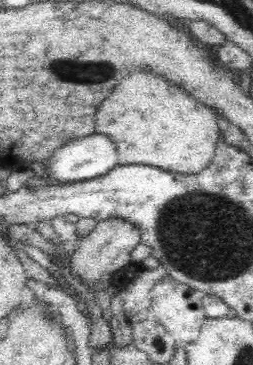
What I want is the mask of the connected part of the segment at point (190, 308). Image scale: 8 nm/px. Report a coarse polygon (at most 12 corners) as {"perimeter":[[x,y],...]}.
{"perimeter":[[164,277],[152,303],[175,349],[200,334],[207,311],[204,293]]}

